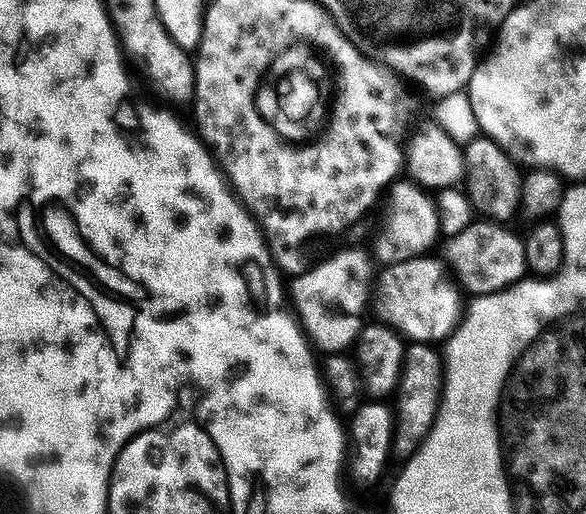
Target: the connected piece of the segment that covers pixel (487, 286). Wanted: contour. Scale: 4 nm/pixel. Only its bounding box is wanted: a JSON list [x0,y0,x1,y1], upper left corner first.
[444,218,526,293]

